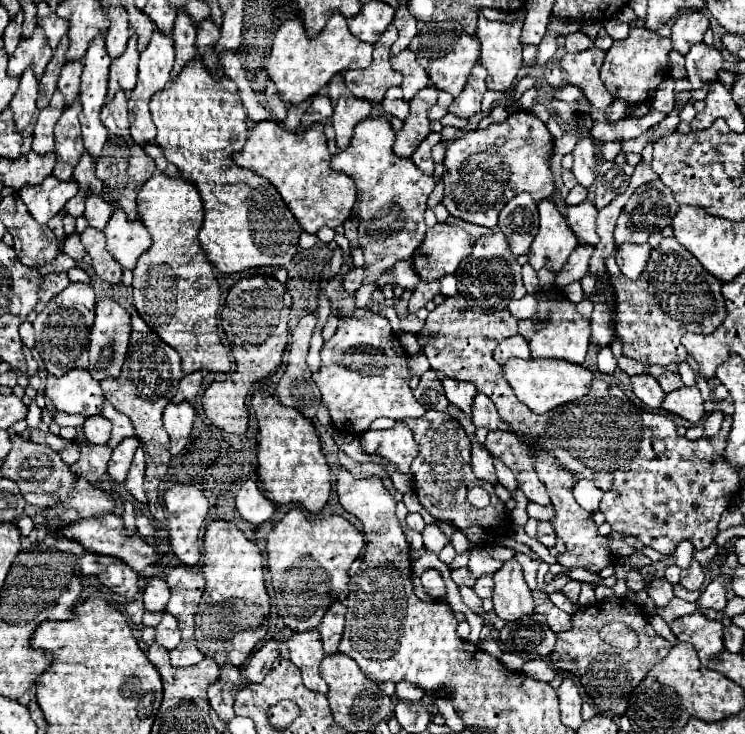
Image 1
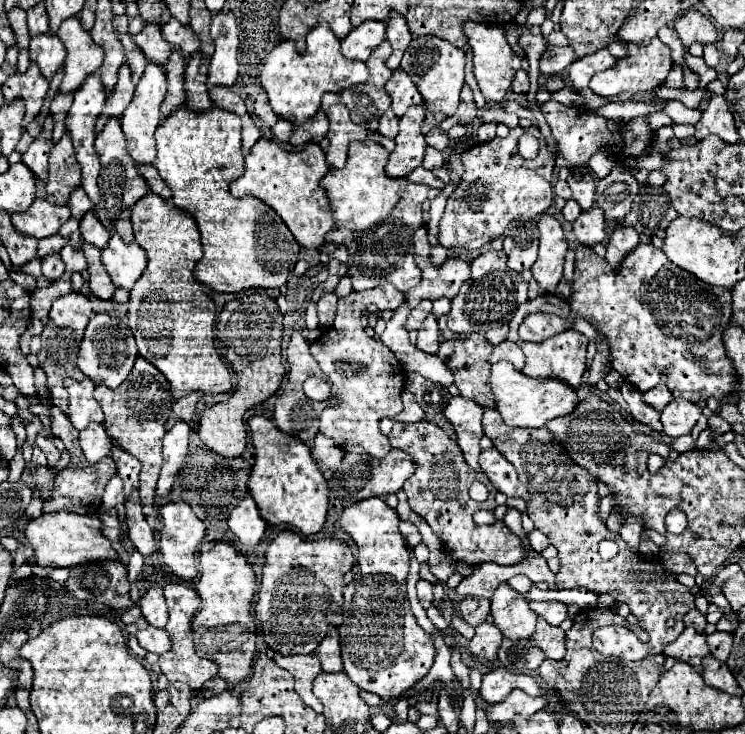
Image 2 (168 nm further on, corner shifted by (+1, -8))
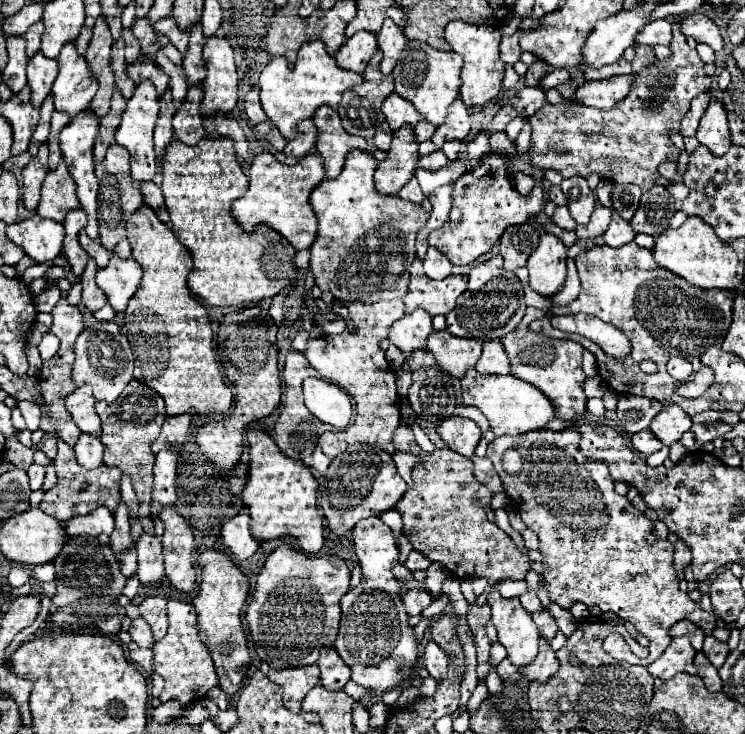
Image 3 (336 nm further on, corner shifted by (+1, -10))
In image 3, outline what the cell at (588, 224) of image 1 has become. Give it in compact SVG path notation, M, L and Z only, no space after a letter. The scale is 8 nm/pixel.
M597 205L595 211L593 211L593 215L591 215L591 221L587 225L579 225L575 229L577 237L579 239L587 239L587 237L599 237L599 235L603 235L607 231L609 223L611 223L611 215L613 215L611 209L607 209L603 205Z

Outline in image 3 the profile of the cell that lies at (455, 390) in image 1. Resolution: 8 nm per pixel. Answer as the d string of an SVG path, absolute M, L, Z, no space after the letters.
M449 417L437 427L439 437L447 443L449 449L461 453L463 457L471 459L475 453L475 447L481 439L481 431L475 421L465 417Z

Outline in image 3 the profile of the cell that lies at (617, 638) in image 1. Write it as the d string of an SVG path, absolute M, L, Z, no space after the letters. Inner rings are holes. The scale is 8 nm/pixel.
M573 429L563 431L529 431L525 435L503 435L489 443L487 457L493 461L495 471L499 473L505 493L513 499L523 523L527 529L535 531L539 537L539 553L543 563L541 581L547 587L549 599L563 609L571 609L573 603L587 603L597 605L603 613L615 613L623 621L635 625L635 629L649 639L649 655L639 659L631 653L629 645L619 633L609 635L603 641L603 649L617 661L627 661L631 665L647 666L659 658L661 649L667 647L667 631L681 619L695 623L697 627L705 629L705 637L713 633L717 627L717 617L713 613L705 613L699 603L691 601L687 593L679 589L679 573L673 565L673 543L667 539L659 539L655 543L647 541L647 535L653 533L653 521L649 521L639 509L631 505L627 497L621 497L613 489L613 479L609 475L607 465L601 459L591 459L579 451L581 433ZM507 449L517 449L523 455L523 471L519 475L507 475L501 469L501 455Z

